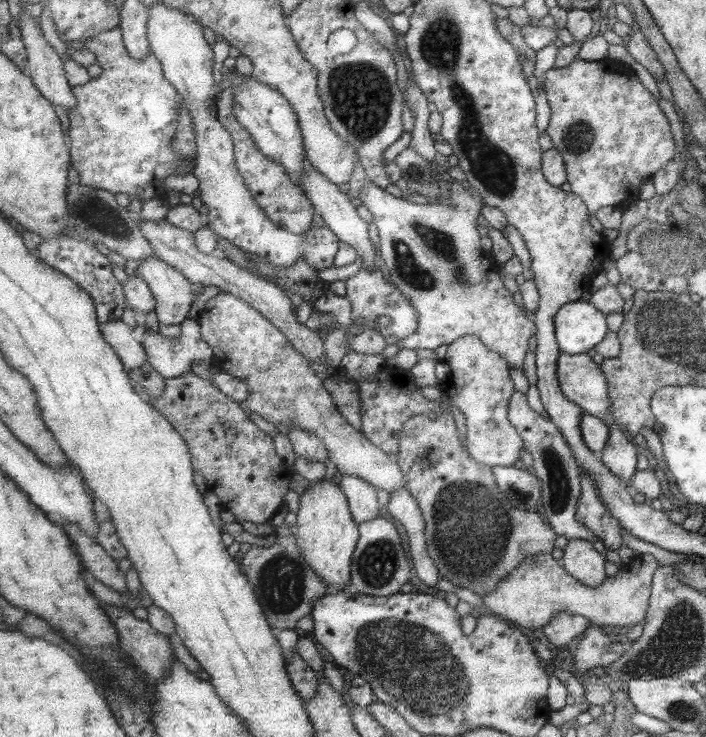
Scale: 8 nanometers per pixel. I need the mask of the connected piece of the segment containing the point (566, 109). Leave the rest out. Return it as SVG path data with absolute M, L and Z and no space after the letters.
M577 58L563 68L548 69L543 80L550 108L546 132L553 149L563 156L570 192L583 200L591 214L604 207L615 207L623 200L629 204L636 201L639 187L671 161L675 150L669 124L655 98L639 84L631 69L613 64L611 72L608 58L593 62Z

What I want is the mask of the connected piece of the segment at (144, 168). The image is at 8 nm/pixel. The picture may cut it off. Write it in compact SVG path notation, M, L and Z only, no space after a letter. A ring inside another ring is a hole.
M118 26L89 37L83 42L83 48L94 54L96 64L102 71L89 82L70 88L75 104L66 112L69 120L69 158L80 184L109 192L113 196L126 194L130 201L138 200L141 204L151 199L165 199L170 191L162 185L163 180L173 175L181 163L189 165L194 161L194 158L183 158L173 150L179 122L176 89L164 77L160 61L151 53L139 59L128 54L123 43L123 32Z

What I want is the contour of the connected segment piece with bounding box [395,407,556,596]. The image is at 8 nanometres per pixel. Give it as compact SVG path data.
M442 407L438 409L428 408L424 415L416 415L406 421L403 428L400 430L400 450L395 458L395 462L397 463L397 466L400 466L400 469L404 471L404 477L406 480L405 488L418 502L420 513L424 517L424 537L425 542L427 543L428 555L435 563L437 570L440 573L440 578L447 580L447 582L451 582L453 586L467 588L467 590L481 596L495 589L497 584L503 580L511 570L517 568L525 557L535 553L550 553L554 549L553 542L555 542L556 533L552 527L545 522L540 511L519 510L516 507L513 507L512 503L510 503L507 498L497 492L497 488L495 488L496 482L493 482L494 476L491 476L491 472L489 472L487 465L485 465L485 472L483 472L483 463L477 462L476 459L473 459L471 455L468 454L464 441L461 443L459 442L457 430L455 429L455 424L451 417L452 416L449 415L449 412Z

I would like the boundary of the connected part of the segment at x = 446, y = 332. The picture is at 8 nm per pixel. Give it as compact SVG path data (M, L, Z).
M365 180L358 199L371 213L378 230L379 256L397 290L411 301L419 314L413 334L397 340L398 348L435 350L466 334L475 335L489 350L497 351L505 362L522 370L526 339L536 333L530 317L513 304L511 293L499 280L497 266L483 254L477 232L477 216L482 204L460 182L449 183L449 204L413 204L395 198Z

